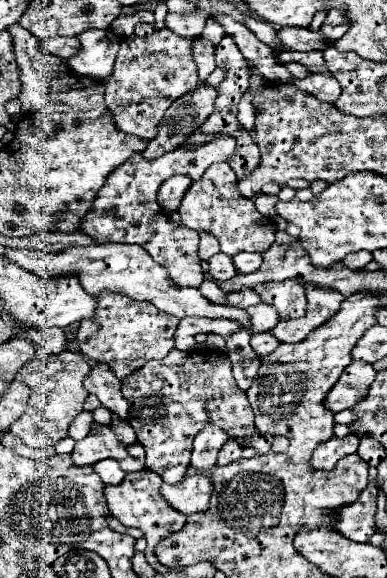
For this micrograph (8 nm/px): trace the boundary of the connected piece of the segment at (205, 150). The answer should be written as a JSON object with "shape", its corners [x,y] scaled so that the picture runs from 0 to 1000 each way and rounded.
{"shape":[[[563,234],[543,247],[475,258],[460,254],[439,265],[398,279],[377,279],[362,265],[341,268],[320,285],[295,292],[258,334],[243,344],[227,375],[217,375],[207,400],[227,403],[248,420],[351,420],[372,427],[372,434],[419,462],[434,465],[444,486],[460,497],[517,497],[527,486],[527,472],[517,465],[517,441],[512,441],[512,403],[486,393],[455,393],[439,386],[439,375],[408,358],[403,334],[424,310],[455,299],[486,299],[496,313],[517,310],[522,299],[563,279],[589,279],[599,272],[610,244],[589,234]]]}

